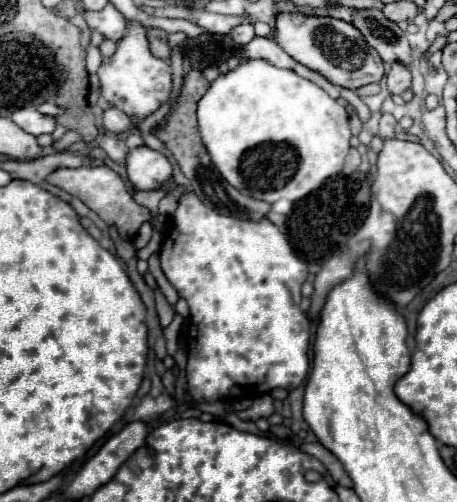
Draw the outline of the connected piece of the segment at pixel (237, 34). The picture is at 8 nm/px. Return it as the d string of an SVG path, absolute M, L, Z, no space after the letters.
M241 24L241 26L235 26L231 30L231 38L237 42L237 44L249 44L253 38L255 38L255 30L251 24Z

